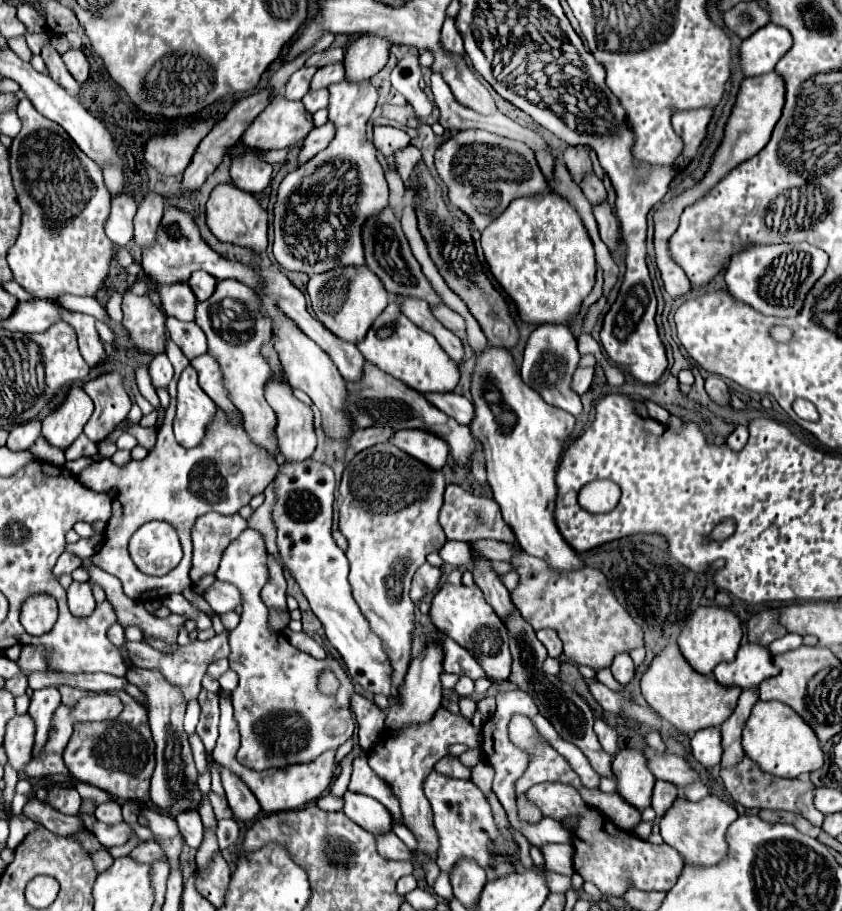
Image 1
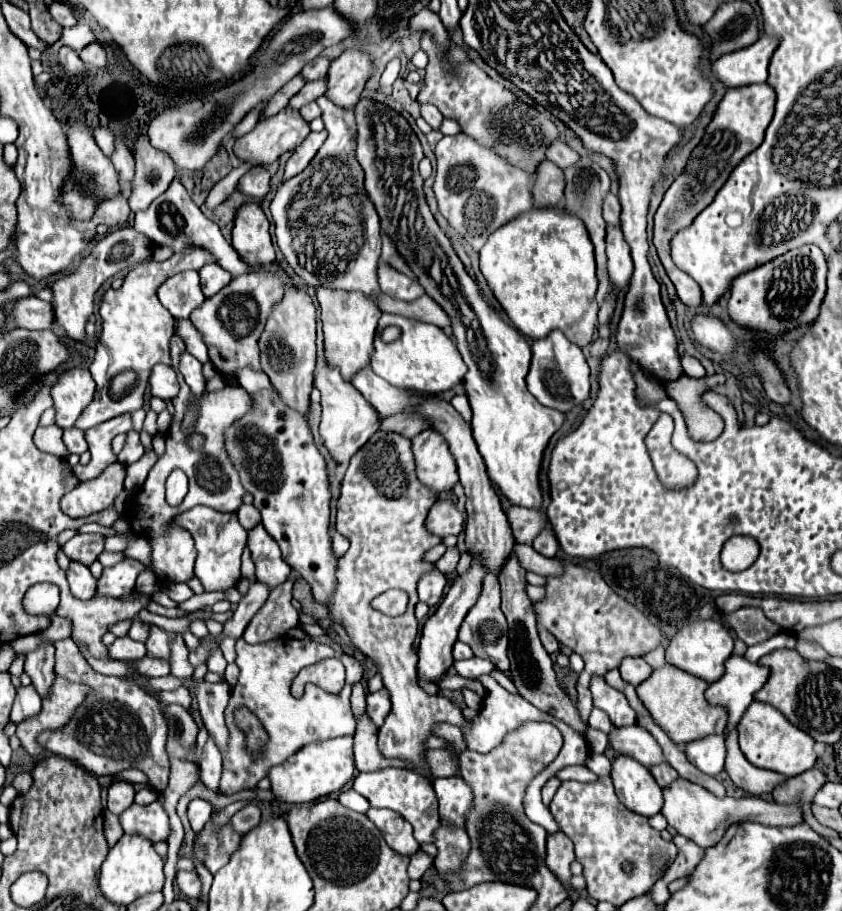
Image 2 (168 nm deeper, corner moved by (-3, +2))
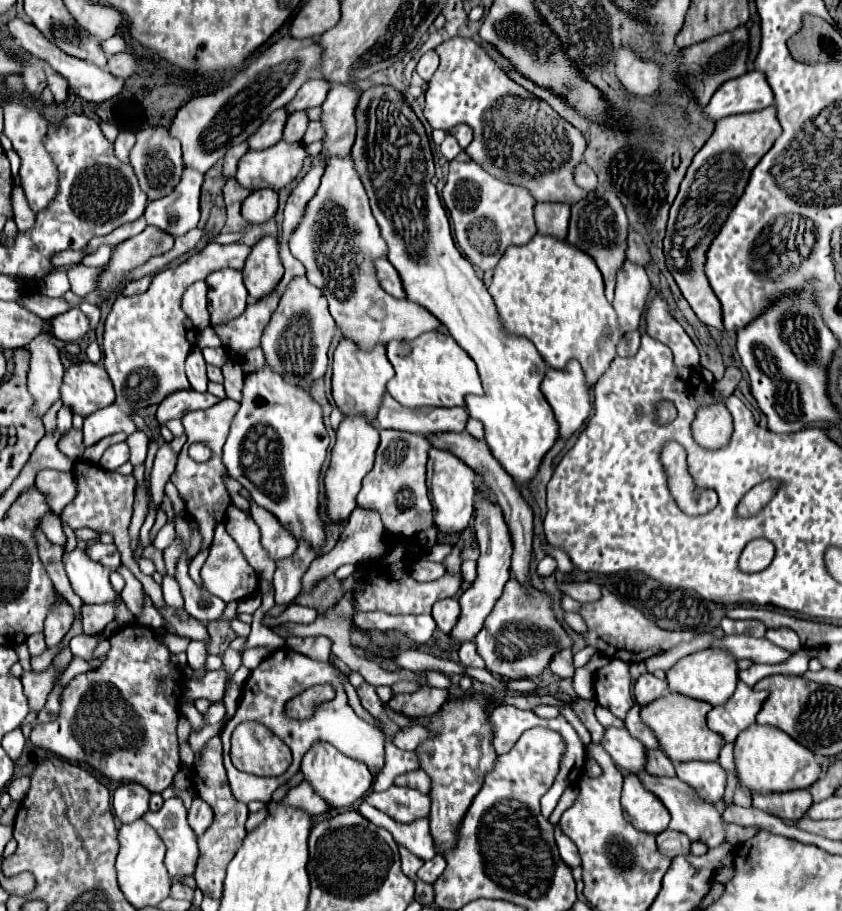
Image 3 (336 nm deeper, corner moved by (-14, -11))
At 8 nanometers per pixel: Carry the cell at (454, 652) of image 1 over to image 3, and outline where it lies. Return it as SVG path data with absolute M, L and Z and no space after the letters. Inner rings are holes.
M462 642L458 654L460 654L460 662L462 662L462 666L484 668L484 660L482 660L480 654L476 652L476 644L474 644L474 642Z

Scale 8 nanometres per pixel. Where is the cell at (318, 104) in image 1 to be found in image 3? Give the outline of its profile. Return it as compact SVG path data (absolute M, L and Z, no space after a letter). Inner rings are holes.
M310 122L308 124L308 130L306 130L304 138L302 138L302 142L304 144L310 144L310 142L316 142L316 140L322 140L322 136L324 136L322 124L320 122Z

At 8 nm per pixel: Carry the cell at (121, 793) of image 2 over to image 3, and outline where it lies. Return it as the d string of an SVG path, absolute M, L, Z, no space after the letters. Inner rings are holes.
M128 782L116 788L112 804L120 822L128 824L142 818L148 812L148 802L150 802L150 792L138 782Z

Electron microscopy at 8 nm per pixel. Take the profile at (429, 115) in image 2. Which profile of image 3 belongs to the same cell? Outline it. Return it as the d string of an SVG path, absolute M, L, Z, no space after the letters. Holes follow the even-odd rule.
M448 134L446 140L440 144L440 152L442 152L444 158L450 162L450 160L454 160L454 158L462 152L462 148L460 148L460 144L456 142L456 138L454 138L452 134Z

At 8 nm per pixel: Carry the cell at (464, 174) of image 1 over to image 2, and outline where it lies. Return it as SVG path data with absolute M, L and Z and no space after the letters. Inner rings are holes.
M465 133L443 137L435 147L435 157L437 177L433 191L439 203L439 211L451 223L451 227L477 251L495 229L533 207L531 189L535 175L511 165L505 157L477 143L473 137Z

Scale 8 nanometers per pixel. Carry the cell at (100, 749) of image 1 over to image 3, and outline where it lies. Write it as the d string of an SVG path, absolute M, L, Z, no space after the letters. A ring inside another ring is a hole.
M138 622L134 624L126 624L122 626L118 632L114 632L110 636L110 650L106 654L106 660L92 672L84 672L84 674L78 674L70 680L70 684L62 690L62 700L60 700L60 714L56 720L52 722L44 722L44 724L36 724L32 728L32 734L30 734L30 740L34 746L38 748L44 748L64 760L70 760L70 762L88 762L92 768L96 768L98 772L102 772L104 776L108 776L110 780L118 780L118 782L140 782L142 786L146 786L150 792L162 792L164 788L168 788L174 780L174 774L180 770L180 758L178 758L178 738L176 738L176 724L178 724L178 698L182 696L182 690L184 690L184 672L182 668L174 666L170 662L170 650L166 644L162 644L160 640L156 640L156 632L152 628L146 628Z

